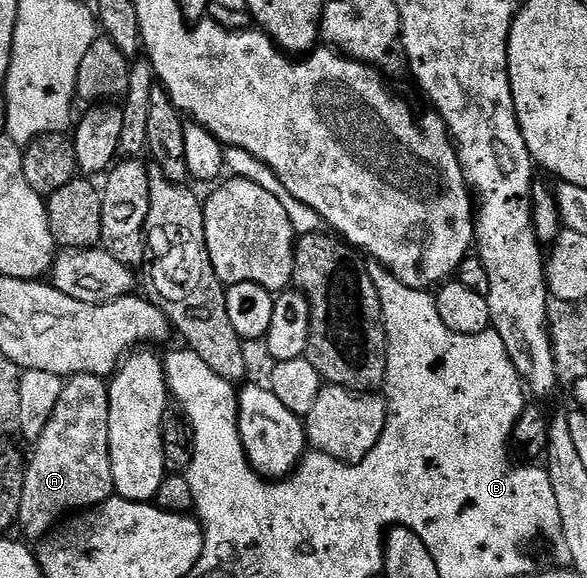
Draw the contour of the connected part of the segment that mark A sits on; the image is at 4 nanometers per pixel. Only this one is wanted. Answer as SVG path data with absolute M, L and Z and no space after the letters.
M82 373L64 380L53 415L33 443L23 477L21 511L17 529L26 540L44 540L68 513L95 508L115 493L109 455L108 382L97 375Z

